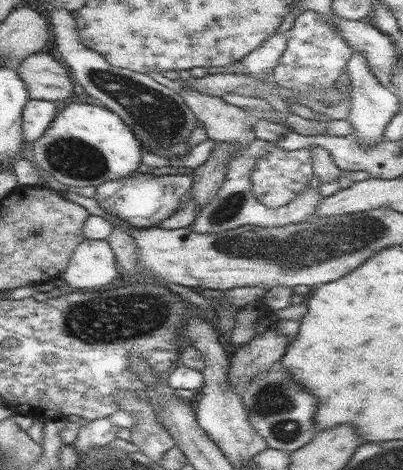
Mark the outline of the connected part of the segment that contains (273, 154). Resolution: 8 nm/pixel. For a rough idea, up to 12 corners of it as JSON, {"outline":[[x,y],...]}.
{"outline":[[274,147],[256,161],[255,198],[287,206],[309,184],[312,151]]}

